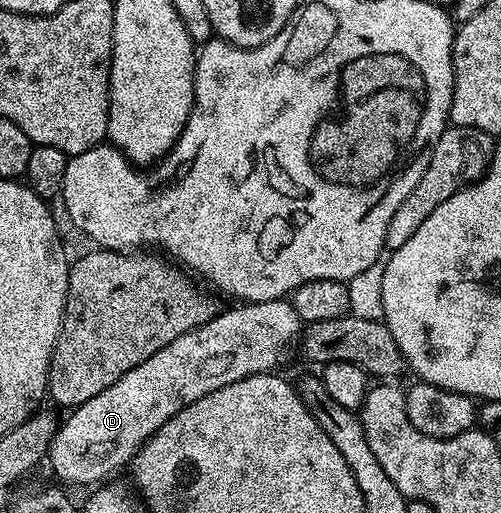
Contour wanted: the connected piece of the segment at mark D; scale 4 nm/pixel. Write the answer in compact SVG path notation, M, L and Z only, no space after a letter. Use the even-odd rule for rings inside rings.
M280 299L277 301L257 301L254 303L239 303L234 306L236 309L224 308L216 313L215 318L209 323L198 325L193 331L189 331L185 335L181 335L177 339L173 339L173 343L169 343L165 347L161 347L161 351L157 351L149 359L145 359L145 363L137 363L137 367L133 367L133 371L125 371L121 375L121 379L117 379L117 383L113 383L109 387L105 387L105 391L101 391L101 395L93 395L93 399L89 399L85 403L74 406L70 410L71 413L67 418L62 418L61 424L55 430L55 437L51 441L49 450L49 462L51 461L51 469L55 472L55 477L64 486L67 485L91 485L102 482L110 473L115 473L119 468L126 466L134 457L135 452L145 444L145 442L157 432L165 422L173 419L173 415L177 415L177 411L184 409L189 403L197 403L197 399L201 399L205 395L209 395L209 391L217 391L221 387L225 387L234 381L240 381L246 377L252 377L258 373L272 372L283 361L283 352L290 347L291 344L296 344L297 338L301 333L301 322L297 311L291 306L290 300Z

